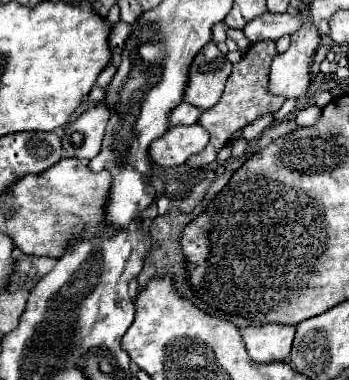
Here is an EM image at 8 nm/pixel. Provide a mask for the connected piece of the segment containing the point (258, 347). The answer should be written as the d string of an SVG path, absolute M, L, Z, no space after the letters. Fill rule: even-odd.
M280 324L248 326L242 330L242 340L246 344L248 356L254 362L260 364L284 362L290 356L294 332L296 332L294 326L280 326Z

